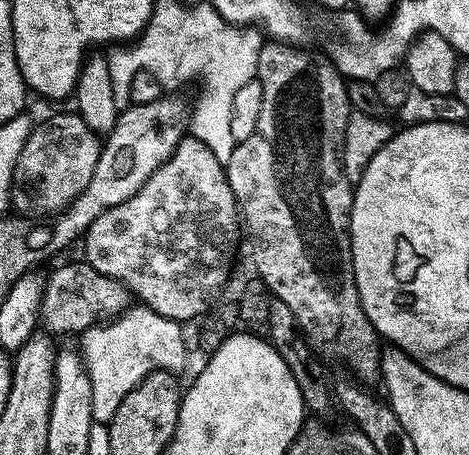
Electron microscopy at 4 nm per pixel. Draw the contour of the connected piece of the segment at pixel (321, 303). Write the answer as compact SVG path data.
M269 41L262 46L259 53L259 69L257 78L263 85L263 113L259 116L259 129L255 129L252 137L247 137L247 141L238 143L231 161L227 165L229 184L237 198L239 214L243 220L244 230L249 231L249 239L253 242L253 263L257 266L260 282L269 288L270 292L283 305L289 306L291 313L295 313L295 321L299 321L301 333L313 344L318 352L333 350L333 355L337 359L342 359L355 374L362 384L371 385L382 378L381 357L383 354L383 340L377 334L377 330L371 325L367 313L363 309L363 301L359 297L359 285L355 281L355 265L353 264L353 196L354 188L345 175L345 165L343 162L343 148L345 146L345 130L349 124L351 114L348 99L347 80L344 75L337 72L328 58L316 59L313 55L301 51L300 46L287 43Z

